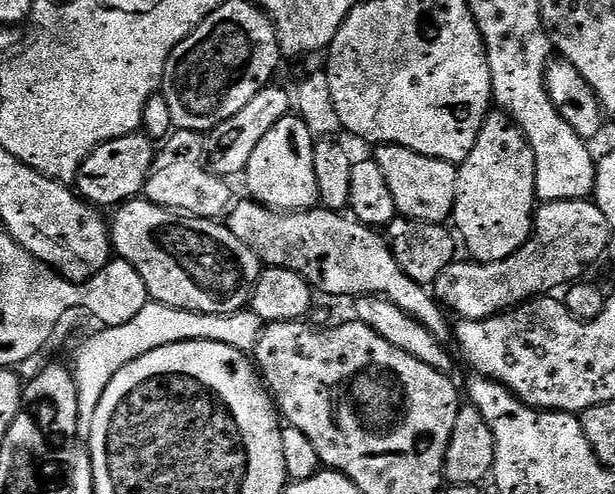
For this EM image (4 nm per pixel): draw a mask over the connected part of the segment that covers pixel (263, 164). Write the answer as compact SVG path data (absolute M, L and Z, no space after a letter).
M291 114L280 118L272 130L256 146L252 159L248 162L244 173L249 199L256 200L265 208L280 212L307 212L310 208L319 207L318 187L316 186L316 170L314 169L314 145L316 138L308 130L308 126L298 115Z

